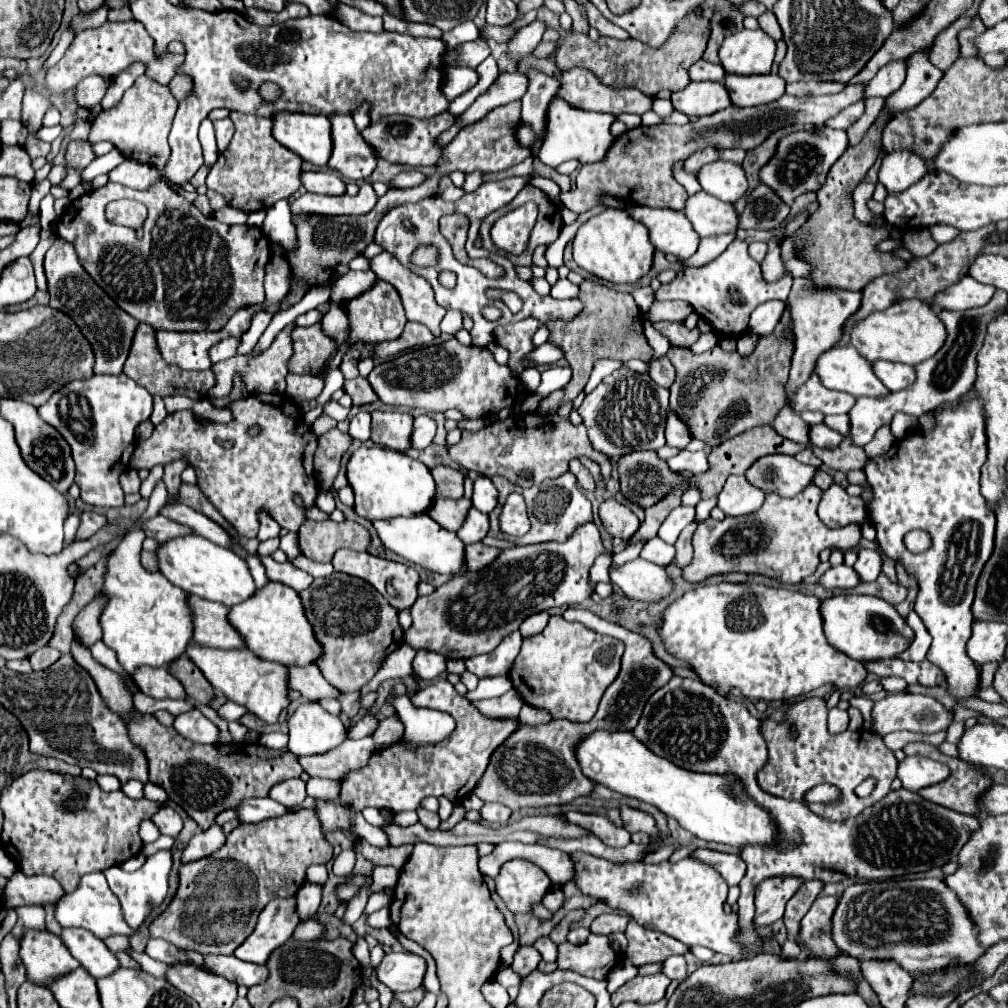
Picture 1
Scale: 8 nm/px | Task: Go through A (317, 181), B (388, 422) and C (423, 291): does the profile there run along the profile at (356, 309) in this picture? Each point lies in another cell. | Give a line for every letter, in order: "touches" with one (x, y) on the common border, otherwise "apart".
A: apart
B: apart
C: touches (398, 295)

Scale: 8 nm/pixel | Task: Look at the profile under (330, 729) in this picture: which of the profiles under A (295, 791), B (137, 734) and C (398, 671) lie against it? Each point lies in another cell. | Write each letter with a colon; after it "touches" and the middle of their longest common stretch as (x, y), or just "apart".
A: apart
B: touches (292, 752)
C: apart

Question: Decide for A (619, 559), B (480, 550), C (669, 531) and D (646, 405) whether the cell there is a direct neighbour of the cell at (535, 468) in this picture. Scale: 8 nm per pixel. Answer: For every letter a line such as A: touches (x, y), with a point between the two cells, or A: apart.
A: apart
B: apart
C: apart
D: touches (591, 443)

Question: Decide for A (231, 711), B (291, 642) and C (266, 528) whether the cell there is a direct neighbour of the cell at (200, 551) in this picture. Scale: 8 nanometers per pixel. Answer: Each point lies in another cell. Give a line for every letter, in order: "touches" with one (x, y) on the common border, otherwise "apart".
A: apart
B: touches (245, 599)
C: apart

